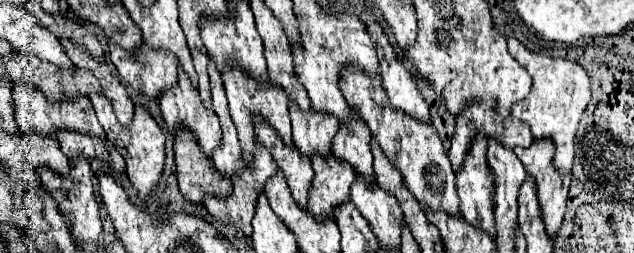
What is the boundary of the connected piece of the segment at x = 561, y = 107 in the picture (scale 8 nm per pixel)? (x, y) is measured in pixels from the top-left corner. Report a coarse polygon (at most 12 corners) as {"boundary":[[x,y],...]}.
{"boundary":[[508,52],[532,76],[510,116],[534,140],[552,140],[552,166],[574,164],[574,138],[590,78],[570,60]]}

